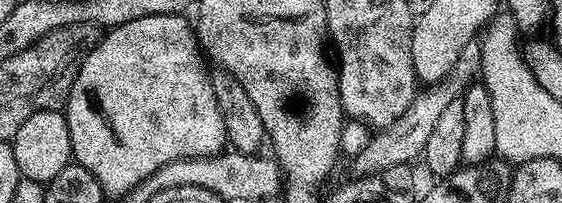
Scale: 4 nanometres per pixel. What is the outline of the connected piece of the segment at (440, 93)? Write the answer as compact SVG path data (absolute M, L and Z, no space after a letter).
M475 40L464 44L464 52L460 54L460 60L452 68L452 72L442 82L435 82L433 86L422 88L417 91L408 104L408 112L400 116L390 127L375 133L371 137L368 148L360 152L356 159L358 165L358 178L367 178L380 172L388 172L388 168L397 166L410 166L413 158L423 153L428 144L428 136L432 133L432 127L436 125L436 120L448 109L448 104L452 100L461 98L466 93L469 86L475 85L482 69L482 44L481 41Z

